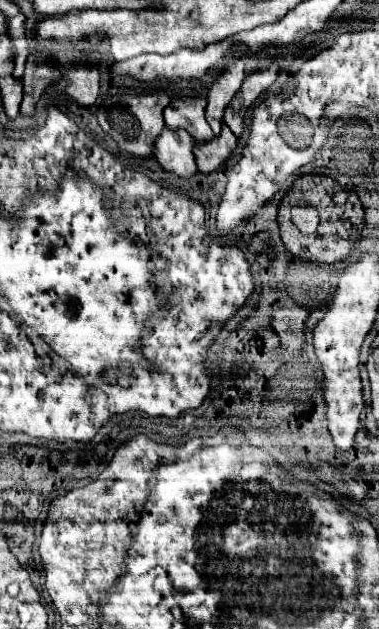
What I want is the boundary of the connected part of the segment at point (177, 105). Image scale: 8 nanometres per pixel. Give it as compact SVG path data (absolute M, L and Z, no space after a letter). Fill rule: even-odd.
M175 99L165 109L165 125L169 129L187 129L193 141L203 143L213 137L205 119L205 99Z

